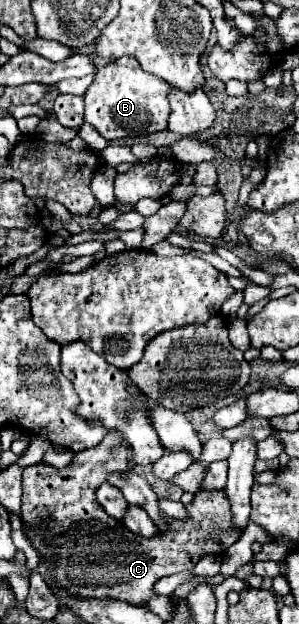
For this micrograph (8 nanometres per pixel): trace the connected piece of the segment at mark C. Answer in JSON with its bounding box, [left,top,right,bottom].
[20,434,240,606]

